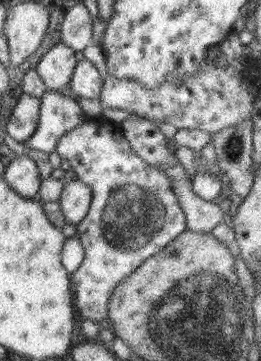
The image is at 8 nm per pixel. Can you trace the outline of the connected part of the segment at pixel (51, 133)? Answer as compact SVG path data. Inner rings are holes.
M46 90L39 109L39 122L36 131L28 141L20 141L20 143L26 150L32 148L49 154L55 151L58 140L64 133L68 133L70 129L76 129L87 118L88 116L84 114L80 104L78 104L78 100L70 98L67 91Z

